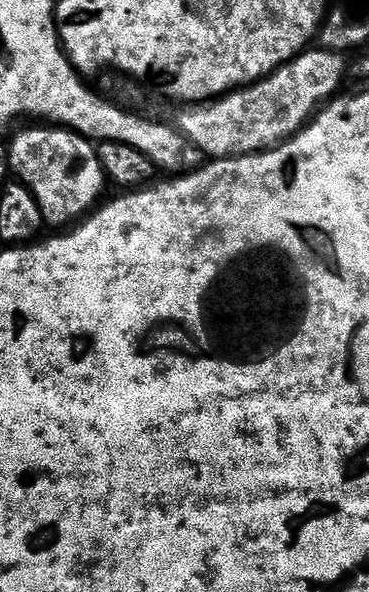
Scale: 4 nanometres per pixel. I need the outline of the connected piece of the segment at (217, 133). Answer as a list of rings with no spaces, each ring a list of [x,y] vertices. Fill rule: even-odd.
[[[325,49],[314,50],[303,51],[284,66],[277,67],[266,78],[259,79],[248,87],[239,87],[236,91],[204,103],[183,106],[179,110],[182,112],[178,119],[176,118],[178,130],[184,132],[202,150],[203,156],[211,160],[232,159],[235,155],[256,155],[285,143],[314,118],[323,104],[339,94],[338,86],[341,85],[342,78],[347,78],[348,75],[348,59],[345,54]]]

